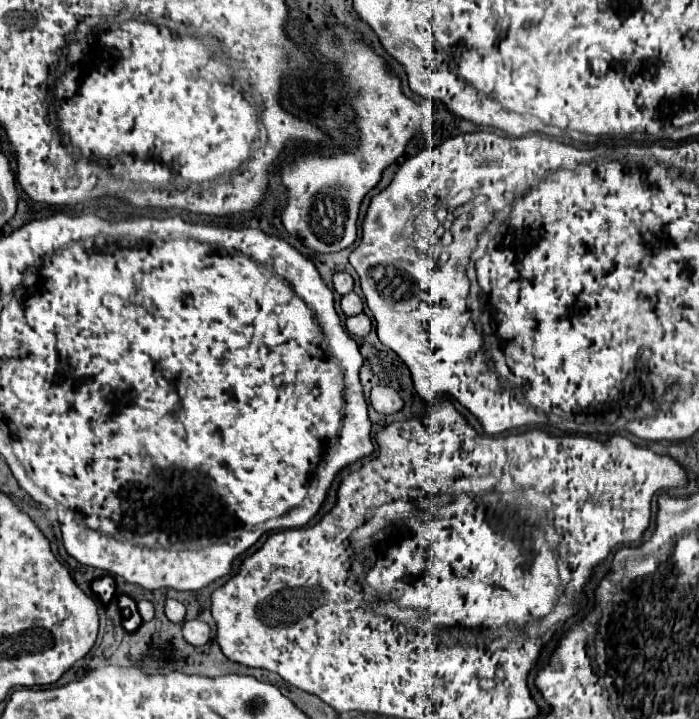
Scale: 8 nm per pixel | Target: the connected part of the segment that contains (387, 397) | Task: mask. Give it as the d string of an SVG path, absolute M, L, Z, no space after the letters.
M375 386L371 388L371 394L369 394L369 400L371 400L371 406L381 412L381 414L395 414L403 408L403 400L401 396L387 388L387 386Z

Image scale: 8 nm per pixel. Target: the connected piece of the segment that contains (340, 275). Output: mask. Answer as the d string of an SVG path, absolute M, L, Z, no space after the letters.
M337 272L333 276L333 288L339 292L339 294L349 294L353 290L353 278L347 274L347 272Z

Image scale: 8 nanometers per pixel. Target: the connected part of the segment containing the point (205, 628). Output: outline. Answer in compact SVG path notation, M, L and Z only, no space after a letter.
M189 620L183 622L183 638L193 644L193 646L203 646L209 642L211 636L211 628L207 622L203 620Z

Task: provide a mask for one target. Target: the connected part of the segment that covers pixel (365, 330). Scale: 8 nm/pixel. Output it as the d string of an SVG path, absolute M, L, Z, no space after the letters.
M357 314L357 316L347 318L345 326L347 326L347 332L353 336L367 336L371 332L371 320L365 314Z

